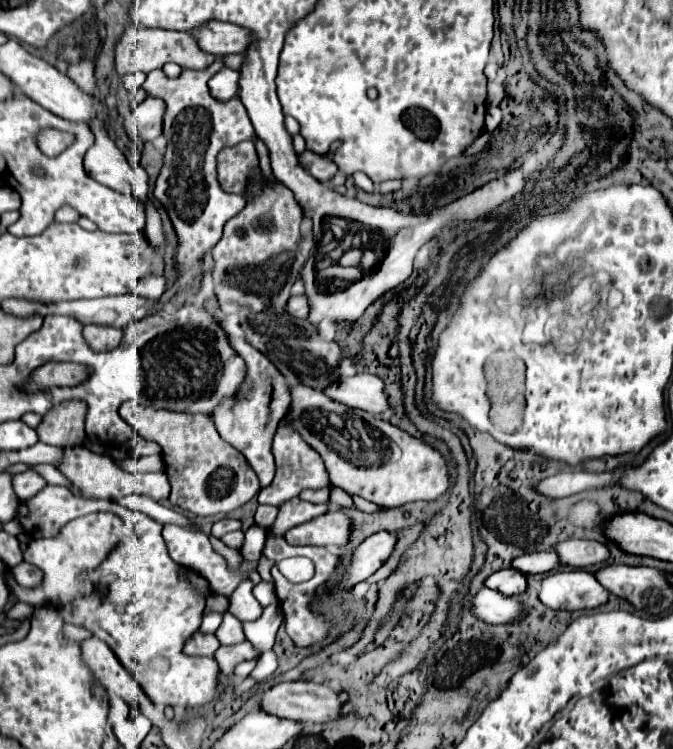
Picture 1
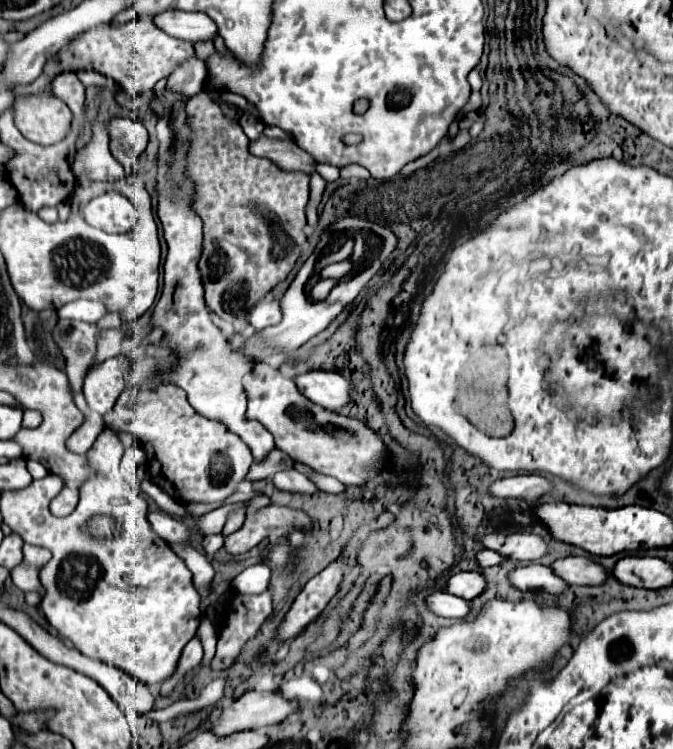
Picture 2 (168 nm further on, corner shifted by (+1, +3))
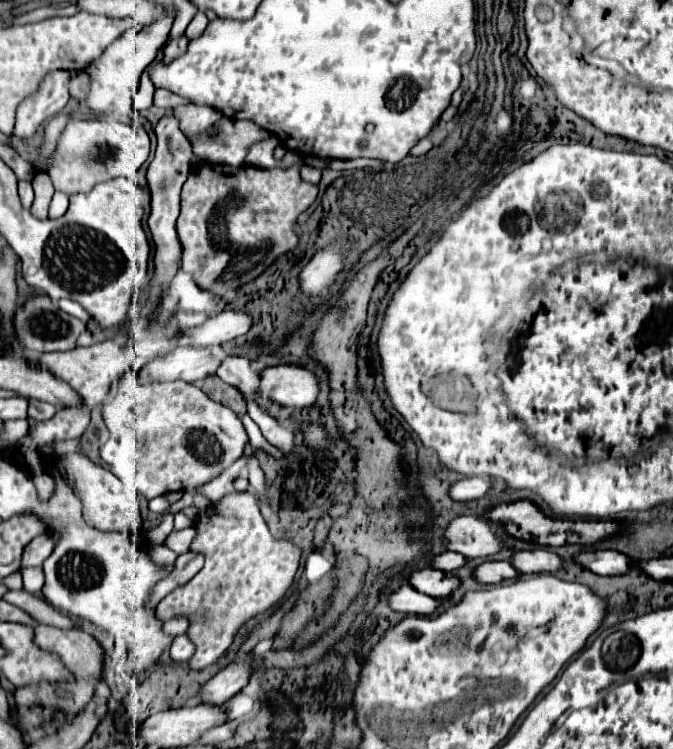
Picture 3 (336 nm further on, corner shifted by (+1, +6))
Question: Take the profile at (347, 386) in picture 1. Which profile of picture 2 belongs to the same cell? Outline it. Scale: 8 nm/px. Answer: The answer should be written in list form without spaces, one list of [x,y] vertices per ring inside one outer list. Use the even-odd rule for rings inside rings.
[[[311,370],[297,376],[297,388],[313,402],[325,406],[327,410],[345,408],[353,398],[353,382],[341,372]]]

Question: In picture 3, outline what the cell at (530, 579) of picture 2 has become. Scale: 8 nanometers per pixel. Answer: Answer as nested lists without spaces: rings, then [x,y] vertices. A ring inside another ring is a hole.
[[[485,561],[473,569],[473,577],[479,583],[501,583],[503,579],[515,579],[517,571],[509,561]]]

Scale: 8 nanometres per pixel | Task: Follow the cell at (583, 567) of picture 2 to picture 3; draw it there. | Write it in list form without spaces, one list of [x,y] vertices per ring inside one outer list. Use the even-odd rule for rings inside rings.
[[[527,549],[527,551],[515,551],[511,557],[511,565],[519,575],[555,573],[561,569],[561,559],[545,549]]]

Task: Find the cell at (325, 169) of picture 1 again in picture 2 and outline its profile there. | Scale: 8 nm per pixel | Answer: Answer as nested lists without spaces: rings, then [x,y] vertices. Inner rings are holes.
[[[261,136],[257,142],[249,144],[249,150],[251,154],[263,156],[275,162],[281,170],[289,172],[313,174],[317,166],[317,162],[305,150],[301,150],[293,140],[271,140],[267,136]]]

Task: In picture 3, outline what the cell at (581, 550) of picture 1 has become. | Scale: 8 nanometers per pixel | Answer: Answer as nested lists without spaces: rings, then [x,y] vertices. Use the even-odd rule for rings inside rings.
[[[455,517],[445,529],[445,545],[443,547],[445,547],[445,551],[455,551],[469,559],[471,557],[487,557],[487,555],[497,553],[503,547],[503,539],[497,535],[495,527],[481,517]]]

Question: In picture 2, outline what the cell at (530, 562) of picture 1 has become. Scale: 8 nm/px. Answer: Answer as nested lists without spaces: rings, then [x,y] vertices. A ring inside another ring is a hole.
[[[481,550],[481,552],[477,554],[477,564],[479,564],[481,568],[497,566],[497,564],[501,564],[503,560],[507,560],[507,558],[503,558],[503,554],[495,554],[495,550]]]

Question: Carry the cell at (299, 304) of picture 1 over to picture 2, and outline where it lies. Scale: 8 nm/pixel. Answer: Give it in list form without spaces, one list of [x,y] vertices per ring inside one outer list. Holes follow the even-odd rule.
[[[263,298],[259,302],[259,306],[253,308],[251,316],[249,316],[249,322],[253,328],[257,330],[263,330],[271,324],[279,324],[283,318],[281,314],[281,308],[279,308],[279,300],[269,300],[269,298]]]

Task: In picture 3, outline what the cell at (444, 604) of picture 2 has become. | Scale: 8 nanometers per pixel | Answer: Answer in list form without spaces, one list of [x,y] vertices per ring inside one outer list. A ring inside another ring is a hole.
[[[401,585],[397,591],[389,595],[389,607],[399,613],[413,613],[413,615],[431,615],[439,609],[439,601],[415,591],[409,585]]]

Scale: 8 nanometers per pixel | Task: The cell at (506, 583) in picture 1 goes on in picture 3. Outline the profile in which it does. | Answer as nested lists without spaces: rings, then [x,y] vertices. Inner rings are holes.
[[[421,569],[421,571],[413,571],[407,583],[415,587],[419,593],[433,597],[447,597],[459,585],[459,579],[439,569]]]

